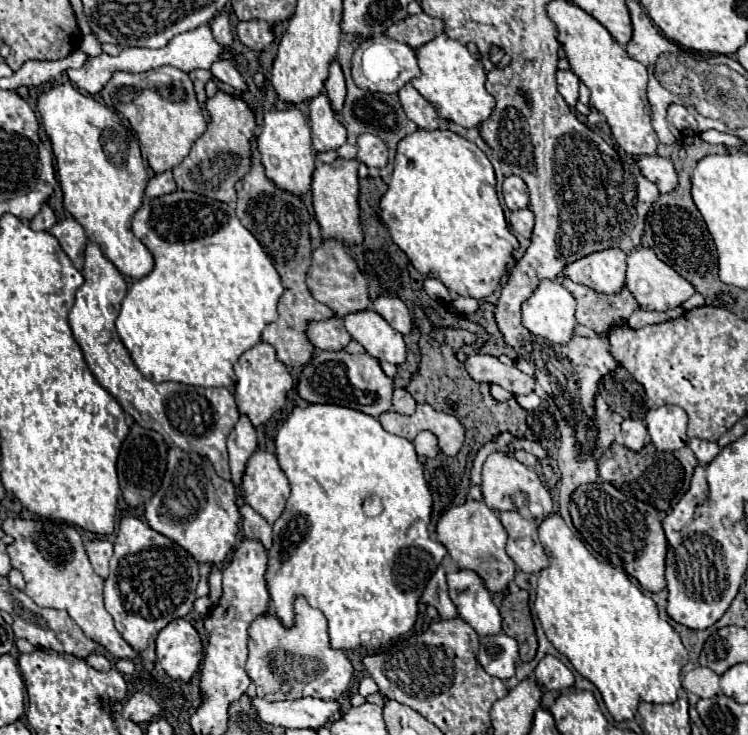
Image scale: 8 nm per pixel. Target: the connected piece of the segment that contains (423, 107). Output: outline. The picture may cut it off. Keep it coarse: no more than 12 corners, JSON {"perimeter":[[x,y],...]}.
{"perimeter":[[406,84],[398,98],[406,116],[424,130],[448,128],[434,106]]}

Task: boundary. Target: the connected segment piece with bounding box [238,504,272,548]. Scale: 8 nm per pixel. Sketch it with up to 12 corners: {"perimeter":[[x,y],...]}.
{"perimeter":[[248,504],[238,506],[246,538],[272,544],[272,526]]}

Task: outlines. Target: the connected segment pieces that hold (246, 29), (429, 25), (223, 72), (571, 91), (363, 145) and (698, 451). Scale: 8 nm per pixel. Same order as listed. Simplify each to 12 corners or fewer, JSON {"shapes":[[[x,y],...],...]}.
{"shapes":[[[240,22],[236,32],[244,46],[258,52],[274,40],[270,24]],[[422,12],[398,20],[384,34],[418,48],[444,32],[444,24]],[[230,60],[214,62],[212,74],[224,84],[246,92],[248,84]],[[570,68],[556,72],[566,104],[578,102],[578,76]],[[358,136],[358,160],[384,168],[388,148],[378,136]],[[692,438],[688,448],[702,466],[720,452],[716,442]]]}

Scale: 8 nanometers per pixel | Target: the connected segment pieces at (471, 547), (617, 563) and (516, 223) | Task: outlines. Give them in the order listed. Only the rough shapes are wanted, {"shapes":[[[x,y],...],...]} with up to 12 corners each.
{"shapes":[[[484,502],[438,520],[438,542],[500,602],[516,564]],[[598,480],[570,514],[600,560],[666,588],[654,506]],[[528,208],[510,216],[516,234],[530,238],[534,214]]]}

